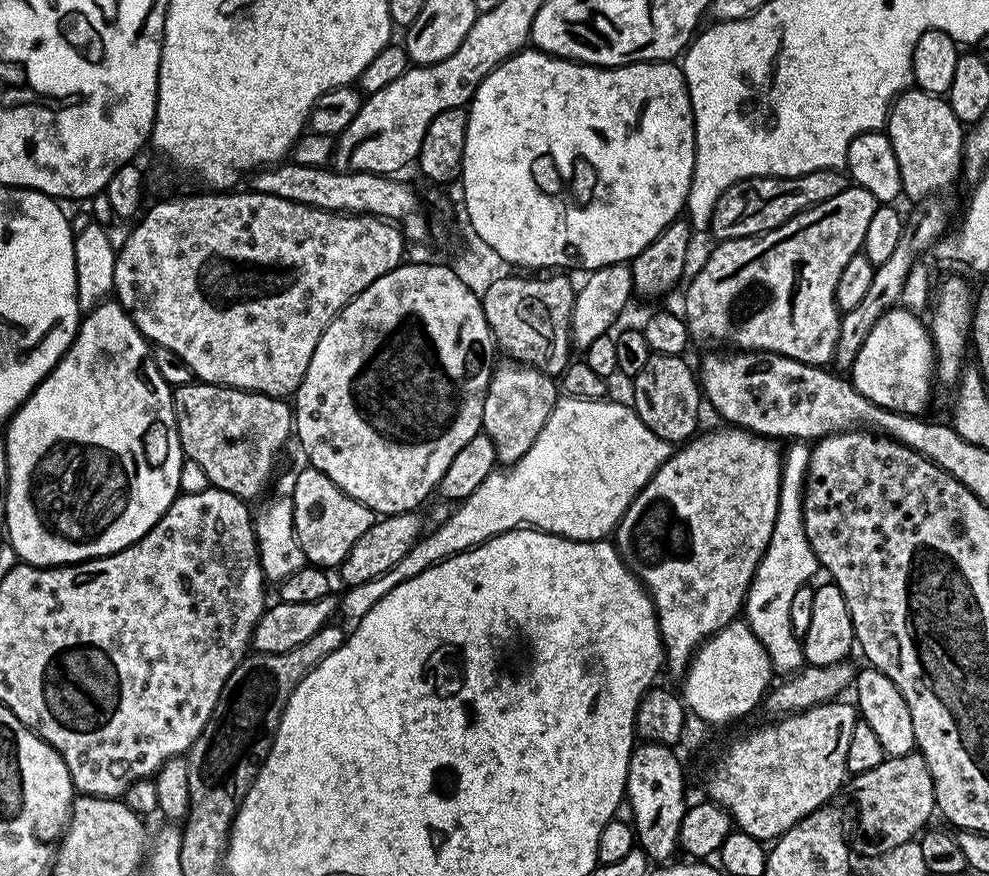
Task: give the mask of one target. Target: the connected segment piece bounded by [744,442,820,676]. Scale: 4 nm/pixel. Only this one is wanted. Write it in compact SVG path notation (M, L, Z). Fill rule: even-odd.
M794 442L785 451L781 463L780 496L778 516L770 542L760 559L748 587L745 600L744 618L751 626L752 633L762 642L768 657L771 658L772 669L782 676L790 676L805 667L804 649L801 639L794 634L790 621L791 603L801 586L809 583L812 576L819 573L817 556L810 546L805 534L803 498L806 491L808 466L811 447L804 442Z

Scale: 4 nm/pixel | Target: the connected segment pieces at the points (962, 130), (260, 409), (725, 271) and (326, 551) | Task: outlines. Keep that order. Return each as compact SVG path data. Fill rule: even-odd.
M915 86L901 92L888 109L886 135L890 138L890 146L894 146L894 158L898 158L903 195L916 200L912 202L935 197L935 192L961 179L966 128L943 95L923 92Z
M193 382L173 387L172 405L176 411L180 449L187 459L202 466L211 487L226 490L245 502L252 502L255 496L263 494L264 487L276 468L276 459L279 458L288 436L290 440L294 432L294 408L287 399L267 396L261 392L247 392L241 388L228 388L224 384Z
M849 186L842 194L818 206L800 212L782 226L761 236L721 240L704 260L692 281L687 281L682 315L688 321L693 341L713 340L716 344L736 344L737 349L753 352L777 352L817 366L833 363L840 337L842 313L836 304L838 278L846 262L864 247L866 230L874 219L878 201L870 190Z
M304 466L292 484L290 495L293 504L293 530L296 540L304 551L307 563L325 570L339 566L350 554L350 546L370 530L374 523L374 513L362 502L350 498L337 484L330 482L326 474L317 468Z

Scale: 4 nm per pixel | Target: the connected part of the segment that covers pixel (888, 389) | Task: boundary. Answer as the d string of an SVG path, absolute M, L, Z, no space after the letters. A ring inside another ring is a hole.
M897 306L889 308L883 312L878 318L878 322L874 322L874 326L870 330L870 334L866 334L866 342L862 342L862 350L858 350L858 358L854 358L850 369L850 379L852 385L858 390L858 394L862 394L866 398L870 398L870 402L874 402L879 408L885 408L891 412L903 412L905 416L918 416L927 413L928 403L932 400L932 388L934 389L934 377L936 375L936 352L932 349L932 334L927 323L920 321L921 317L917 313L912 312L908 308Z

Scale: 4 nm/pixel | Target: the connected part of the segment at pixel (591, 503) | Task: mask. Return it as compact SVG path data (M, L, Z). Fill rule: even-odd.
M612 398L557 399L550 418L546 418L546 426L542 426L542 434L538 434L534 446L530 446L530 450L522 454L519 462L507 470L492 471L486 482L482 482L482 486L474 490L474 494L457 503L449 511L447 519L437 525L432 530L434 532L429 531L417 540L410 554L406 554L406 558L401 558L395 566L390 566L386 574L378 574L378 578L370 578L370 582L348 588L345 596L339 597L339 611L345 612L349 621L361 620L378 601L390 594L390 590L394 590L394 586L402 586L402 582L414 578L414 574L422 574L422 570L426 570L431 564L439 564L448 556L457 556L511 528L531 526L542 532L564 536L568 540L602 540L611 537L622 514L626 514L630 502L634 502L642 486L650 482L652 475L672 457L674 451L673 445L658 438L658 434L654 434L654 430L650 430L650 426L646 426L646 422L638 418L635 408L624 404L615 404Z

